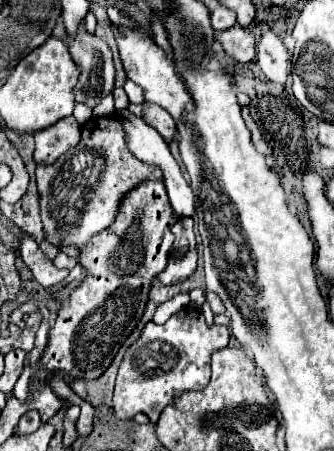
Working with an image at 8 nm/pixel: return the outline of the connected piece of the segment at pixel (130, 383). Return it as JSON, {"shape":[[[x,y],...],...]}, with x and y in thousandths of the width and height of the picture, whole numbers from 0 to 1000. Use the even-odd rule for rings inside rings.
{"shape":[[[569,678],[545,683],[485,723],[443,714],[419,749],[377,776],[377,794],[353,820],[341,860],[341,918],[353,931],[389,931],[413,914],[431,914],[449,936],[467,936],[479,914],[515,896],[527,878],[617,860],[629,843],[635,785],[677,772],[683,754],[689,736],[677,723],[623,723],[605,692]]]}

